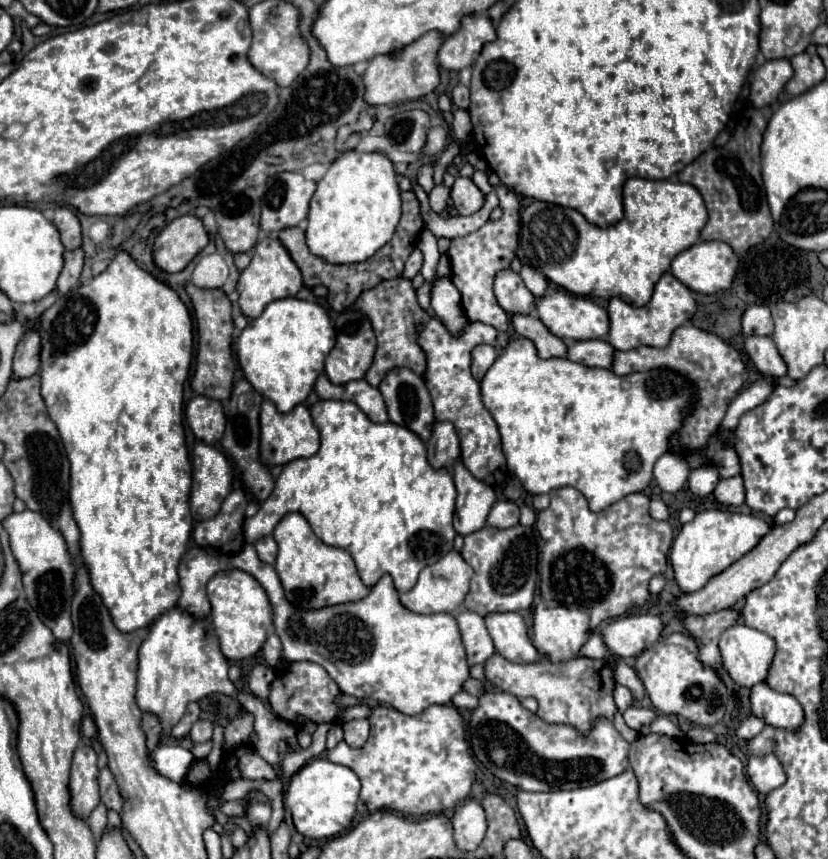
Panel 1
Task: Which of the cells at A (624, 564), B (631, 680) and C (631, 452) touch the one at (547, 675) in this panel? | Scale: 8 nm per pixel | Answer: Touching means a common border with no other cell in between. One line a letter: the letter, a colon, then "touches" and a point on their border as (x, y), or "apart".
A: touches (560, 662)
B: touches (613, 671)
C: apart

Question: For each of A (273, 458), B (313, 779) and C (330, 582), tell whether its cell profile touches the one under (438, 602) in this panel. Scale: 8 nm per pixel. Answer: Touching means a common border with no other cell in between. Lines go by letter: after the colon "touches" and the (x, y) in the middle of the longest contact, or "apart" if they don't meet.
A: apart
B: apart
C: apart

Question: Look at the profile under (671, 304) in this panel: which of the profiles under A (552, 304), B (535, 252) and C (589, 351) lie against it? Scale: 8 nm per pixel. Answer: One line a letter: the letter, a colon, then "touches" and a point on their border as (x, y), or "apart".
A: touches (609, 323)
B: touches (647, 302)
C: touches (610, 344)

